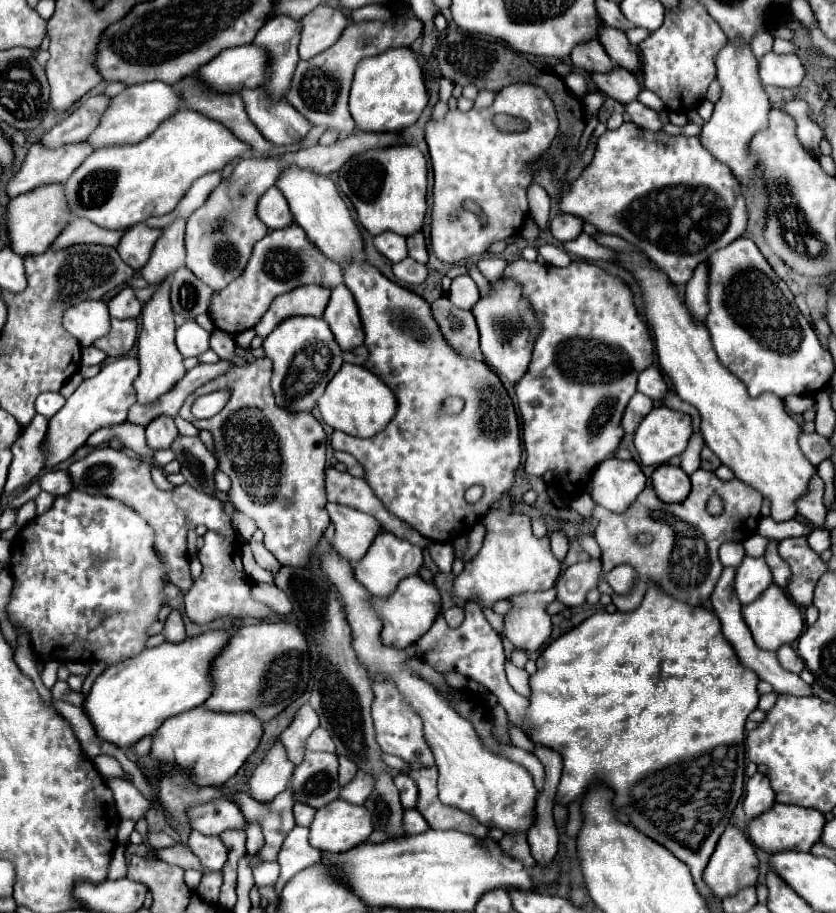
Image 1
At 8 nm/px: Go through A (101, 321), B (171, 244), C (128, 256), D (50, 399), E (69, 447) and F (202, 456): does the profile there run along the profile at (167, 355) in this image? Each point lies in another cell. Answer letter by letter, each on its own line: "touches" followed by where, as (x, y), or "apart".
A: apart
B: touches (162, 280)
C: apart
D: apart
E: touches (134, 379)
F: apart

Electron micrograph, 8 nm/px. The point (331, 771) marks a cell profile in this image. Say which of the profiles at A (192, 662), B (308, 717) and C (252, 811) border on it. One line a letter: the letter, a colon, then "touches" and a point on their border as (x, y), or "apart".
A: apart
B: touches (301, 760)
C: touches (293, 791)

